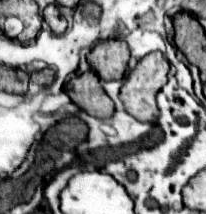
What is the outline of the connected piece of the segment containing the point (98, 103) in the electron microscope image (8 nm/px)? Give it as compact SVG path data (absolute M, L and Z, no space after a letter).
M88 70L80 76L74 76L66 86L64 92L70 96L70 100L84 112L88 112L94 118L108 118L114 112L112 100L106 96L106 92L100 86L100 78Z

